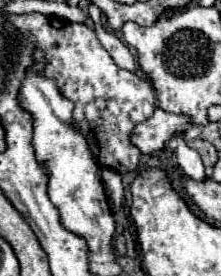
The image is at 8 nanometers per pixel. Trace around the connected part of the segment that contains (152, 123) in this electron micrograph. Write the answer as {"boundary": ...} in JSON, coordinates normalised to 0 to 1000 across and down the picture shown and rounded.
{"boundary":[[[706,388],[697,417],[661,431],[652,446],[615,453],[597,518],[643,547],[643,554],[697,554],[751,533],[751,518],[805,489],[842,482],[869,460],[851,417],[787,417],[751,409],[724,388]]]}

